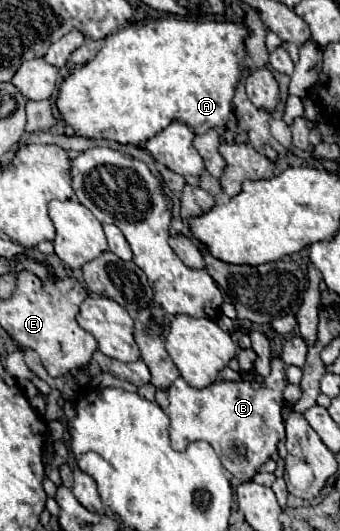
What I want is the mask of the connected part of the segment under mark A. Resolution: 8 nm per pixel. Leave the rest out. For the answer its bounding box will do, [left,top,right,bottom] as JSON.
[58,18,250,146]

